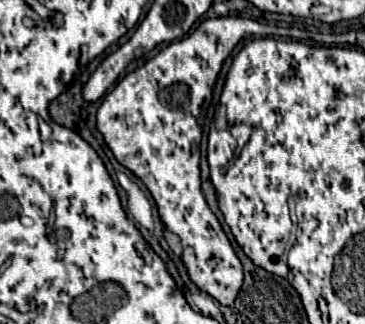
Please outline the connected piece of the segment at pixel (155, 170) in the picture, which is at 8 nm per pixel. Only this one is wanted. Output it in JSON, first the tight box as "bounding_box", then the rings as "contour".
{"bounding_box":[98,17,292,305],"contour":[[[216,17],[202,21],[192,33],[186,37],[170,43],[164,47],[154,59],[150,59],[146,65],[138,67],[136,71],[128,73],[102,101],[98,107],[98,131],[104,135],[106,145],[112,149],[114,157],[128,167],[136,177],[144,181],[144,185],[150,189],[160,219],[164,221],[164,227],[172,233],[176,233],[182,239],[184,247],[184,263],[192,277],[192,281],[218,299],[222,305],[232,305],[242,281],[244,281],[244,267],[240,259],[236,257],[230,239],[222,231],[220,221],[210,211],[202,191],[200,191],[200,141],[202,141],[202,125],[198,125],[198,117],[202,111],[202,105],[206,99],[212,97],[218,73],[222,69],[224,59],[230,55],[230,51],[238,45],[240,39],[250,35],[274,35],[274,37],[292,37],[290,29],[270,26],[252,19],[242,17]]]}

